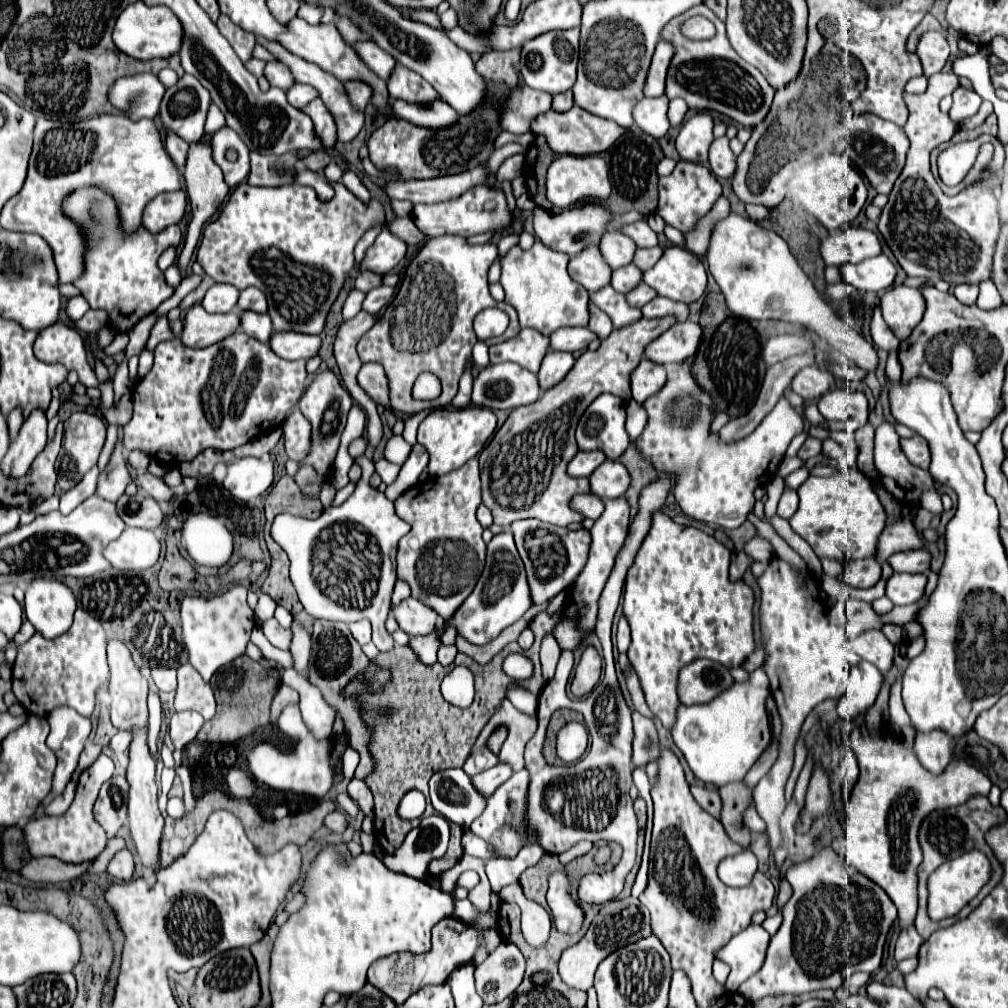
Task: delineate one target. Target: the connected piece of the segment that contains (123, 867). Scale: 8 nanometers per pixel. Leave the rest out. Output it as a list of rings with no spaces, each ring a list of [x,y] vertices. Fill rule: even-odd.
[[[128,849],[118,851],[118,853],[112,857],[112,861],[108,863],[106,873],[110,873],[110,875],[116,877],[116,879],[130,881],[130,879],[134,877],[134,855],[132,855]]]

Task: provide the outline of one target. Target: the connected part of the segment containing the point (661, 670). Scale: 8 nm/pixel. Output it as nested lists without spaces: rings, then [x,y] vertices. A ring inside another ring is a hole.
[[[658,511],[654,513],[650,533],[638,549],[634,565],[628,571],[622,605],[622,615],[628,619],[632,631],[628,659],[640,679],[640,687],[650,711],[662,721],[666,729],[670,729],[676,719],[676,709],[680,705],[676,695],[676,679],[678,671],[686,663],[694,659],[714,659],[716,663],[724,663],[726,667],[740,667],[742,661],[754,651],[754,593],[742,581],[732,583],[728,579],[728,563],[730,551],[714,537],[694,527],[678,525],[666,513]]]

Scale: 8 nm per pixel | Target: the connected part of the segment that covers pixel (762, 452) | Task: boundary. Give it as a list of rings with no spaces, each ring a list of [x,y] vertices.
[[[682,365],[678,371],[678,377],[666,381],[666,385],[656,395],[652,395],[644,407],[648,413],[648,425],[646,425],[644,433],[638,437],[636,447],[640,449],[640,453],[648,459],[648,463],[656,471],[672,471],[676,475],[678,483],[674,487],[674,499],[688,517],[716,525],[716,527],[724,527],[724,529],[740,527],[746,521],[746,515],[752,511],[754,501],[756,501],[754,489],[762,483],[768,483],[774,479],[776,469],[778,469],[792,437],[796,437],[804,431],[802,415],[788,403],[786,397],[782,397],[776,403],[776,407],[764,417],[764,421],[756,427],[754,433],[750,433],[742,441],[724,445],[718,439],[718,435],[710,435],[710,431],[708,431],[710,423],[714,419],[712,399],[708,393],[704,393],[696,385],[696,381],[686,365]]]

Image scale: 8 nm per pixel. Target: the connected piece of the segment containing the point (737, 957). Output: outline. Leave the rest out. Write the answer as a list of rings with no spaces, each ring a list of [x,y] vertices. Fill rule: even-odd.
[[[750,925],[738,935],[730,939],[726,947],[722,947],[716,957],[730,965],[730,975],[724,983],[726,991],[734,991],[734,987],[740,987],[750,975],[754,975],[766,957],[770,935],[762,925]],[[730,983],[734,985],[730,989]]]

